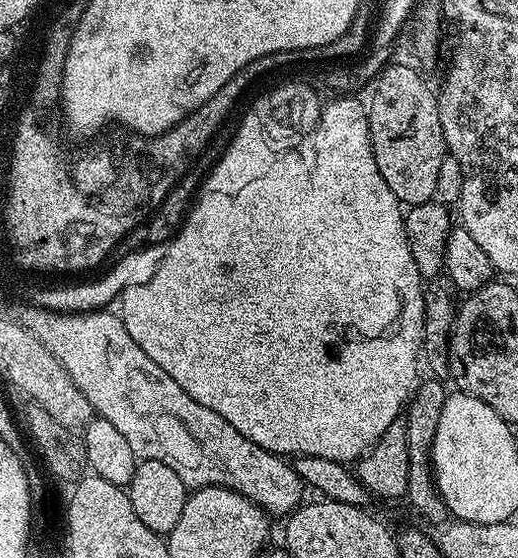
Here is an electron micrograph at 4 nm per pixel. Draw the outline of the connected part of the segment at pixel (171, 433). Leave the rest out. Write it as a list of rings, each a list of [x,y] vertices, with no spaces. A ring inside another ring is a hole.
[[[98,310],[77,314],[51,311],[45,315],[47,317],[44,323],[35,329],[35,334],[57,357],[67,375],[71,375],[75,387],[79,387],[79,391],[87,395],[87,403],[91,403],[94,414],[107,419],[107,423],[114,425],[123,434],[123,439],[127,439],[134,457],[167,463],[167,467],[171,467],[180,477],[190,482],[197,481],[193,483],[211,485],[220,482],[227,485],[251,499],[274,518],[284,518],[302,504],[301,476],[290,462],[289,465],[285,462],[288,460],[282,454],[259,447],[254,441],[235,431],[235,427],[215,411],[211,411],[211,407],[203,407],[203,403],[197,403],[187,391],[183,391],[183,387],[179,387],[179,383],[175,383],[175,379],[171,379],[171,375],[167,375],[167,371],[163,371],[163,367],[159,367],[159,363],[148,358],[147,353],[135,343],[120,314],[109,312],[113,311]]]

